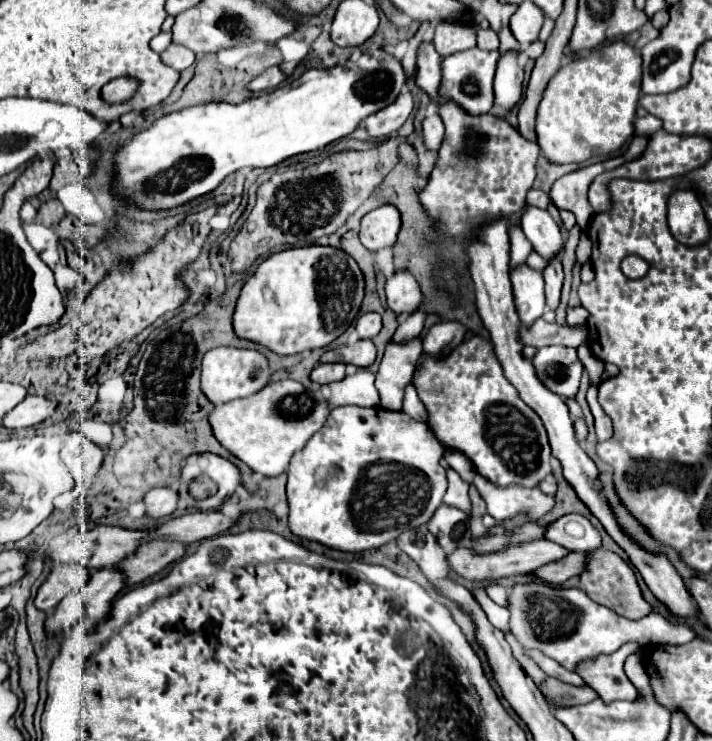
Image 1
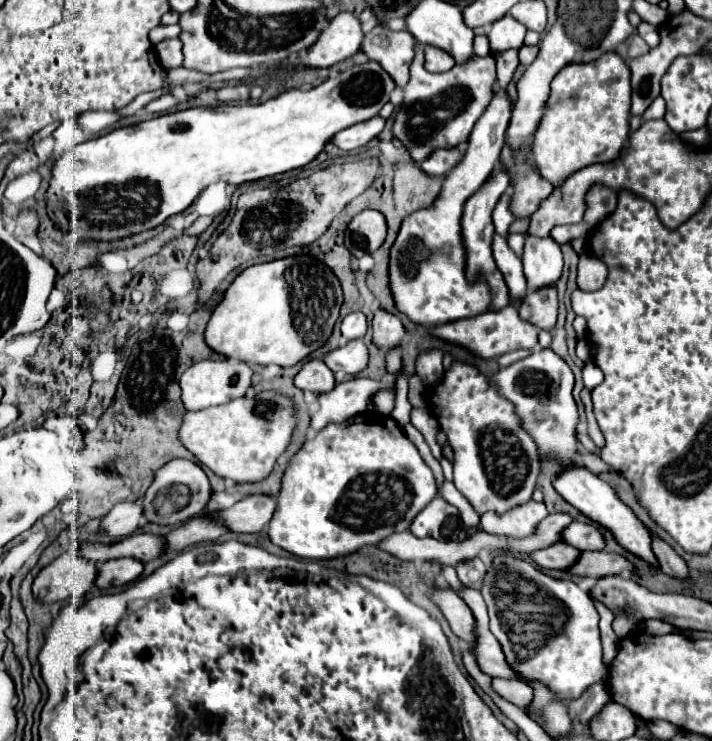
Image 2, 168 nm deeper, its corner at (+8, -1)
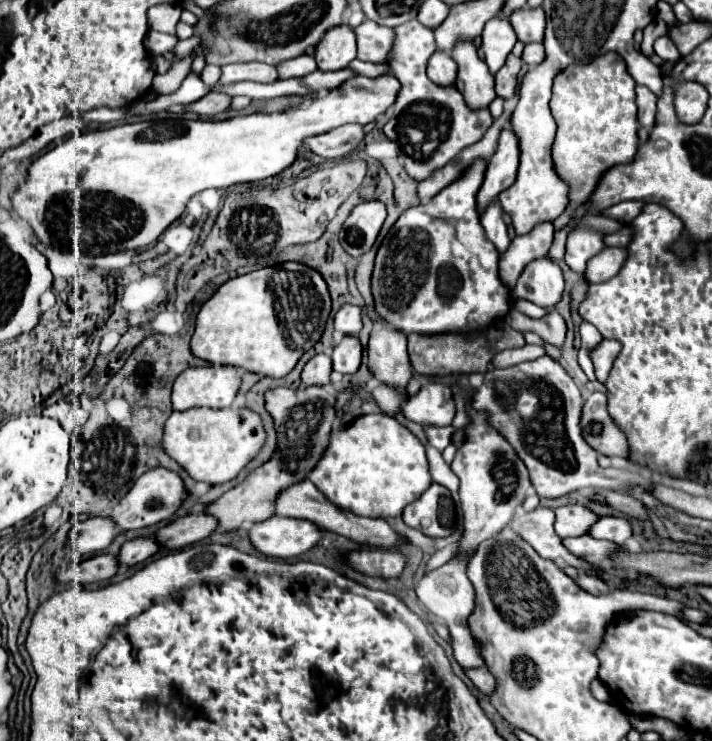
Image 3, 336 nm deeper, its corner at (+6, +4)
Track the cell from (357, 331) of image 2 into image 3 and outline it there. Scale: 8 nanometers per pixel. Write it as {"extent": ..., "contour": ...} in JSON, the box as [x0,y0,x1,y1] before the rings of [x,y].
{"extent":[334,306,362,336],"contour":[[[342,306],[334,316],[334,328],[342,334],[358,336],[362,330],[362,308],[360,306]]]}

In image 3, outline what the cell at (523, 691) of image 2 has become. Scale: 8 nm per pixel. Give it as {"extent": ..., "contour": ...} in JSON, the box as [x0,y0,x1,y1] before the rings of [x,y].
{"extent":[466,668,496,694],"contour":[[[488,668],[482,670],[466,670],[466,676],[476,684],[476,688],[484,694],[492,694],[496,690],[496,678],[490,674]]]}

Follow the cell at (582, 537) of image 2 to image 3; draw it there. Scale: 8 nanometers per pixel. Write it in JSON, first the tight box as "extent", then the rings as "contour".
{"extent":[588,516,632,546],"contour":[[[604,516],[604,518],[598,518],[590,530],[588,530],[590,536],[598,538],[598,540],[610,540],[618,546],[624,544],[626,538],[630,538],[632,534],[632,526],[626,518],[614,518],[614,516]]]}

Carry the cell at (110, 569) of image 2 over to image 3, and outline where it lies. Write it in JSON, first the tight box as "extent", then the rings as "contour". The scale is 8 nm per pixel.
{"extent":[118,538,158,568],"contour":[[[136,538],[136,540],[126,542],[120,548],[118,564],[126,566],[126,568],[132,568],[136,564],[142,564],[144,560],[148,560],[156,552],[158,552],[158,544],[154,542],[154,538]]]}

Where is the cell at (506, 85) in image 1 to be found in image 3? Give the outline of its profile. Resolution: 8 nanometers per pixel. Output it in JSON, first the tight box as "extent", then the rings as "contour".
{"extent":[372,158,510,334],"contour":[[[478,158],[460,174],[458,180],[440,190],[430,202],[408,208],[382,240],[376,266],[372,274],[372,294],[376,300],[376,312],[392,326],[406,334],[442,334],[442,332],[470,332],[486,328],[490,322],[504,318],[510,310],[510,290],[500,282],[498,258],[500,254],[486,240],[476,210],[476,194],[484,180],[486,158]]]}

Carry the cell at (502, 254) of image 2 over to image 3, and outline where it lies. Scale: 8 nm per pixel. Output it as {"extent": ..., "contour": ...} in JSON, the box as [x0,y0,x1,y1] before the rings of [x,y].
{"extent":[480,202,510,254],"contour":[[[498,202],[490,204],[488,210],[480,216],[480,222],[486,230],[486,238],[496,246],[496,250],[500,254],[504,254],[510,246],[510,236],[508,236],[508,230],[506,230],[506,224],[502,220],[502,208]]]}

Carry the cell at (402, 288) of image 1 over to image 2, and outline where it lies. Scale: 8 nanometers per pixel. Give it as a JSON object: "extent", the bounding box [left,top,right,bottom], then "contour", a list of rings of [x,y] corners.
{"extent":[372,309,406,351],"contour":[[[378,309],[374,313],[372,319],[372,341],[380,351],[390,351],[394,347],[398,347],[406,335],[404,325],[400,323],[400,319],[392,313],[386,313],[382,309]]]}

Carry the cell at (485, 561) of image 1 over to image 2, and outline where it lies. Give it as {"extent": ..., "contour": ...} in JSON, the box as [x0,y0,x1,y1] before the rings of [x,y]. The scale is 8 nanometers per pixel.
{"extent":[530,543,580,569],"contour":[[[554,543],[552,547],[540,549],[530,555],[540,569],[568,569],[580,557],[580,549],[568,543]]]}

